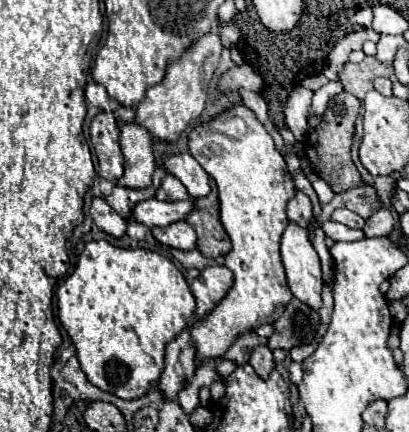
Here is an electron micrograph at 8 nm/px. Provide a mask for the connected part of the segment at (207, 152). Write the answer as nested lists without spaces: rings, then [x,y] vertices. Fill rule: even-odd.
[[[238,103],[216,115],[216,119],[194,127],[188,135],[188,147],[190,155],[216,181],[220,219],[232,241],[224,265],[234,273],[234,285],[214,311],[202,323],[192,327],[192,339],[202,363],[206,359],[222,357],[238,335],[278,319],[286,303],[290,303],[292,291],[286,287],[288,281],[280,259],[280,237],[288,223],[286,203],[294,197],[296,187],[272,135],[244,103]],[[212,127],[228,139],[226,147],[214,147],[210,143],[216,133]]]

